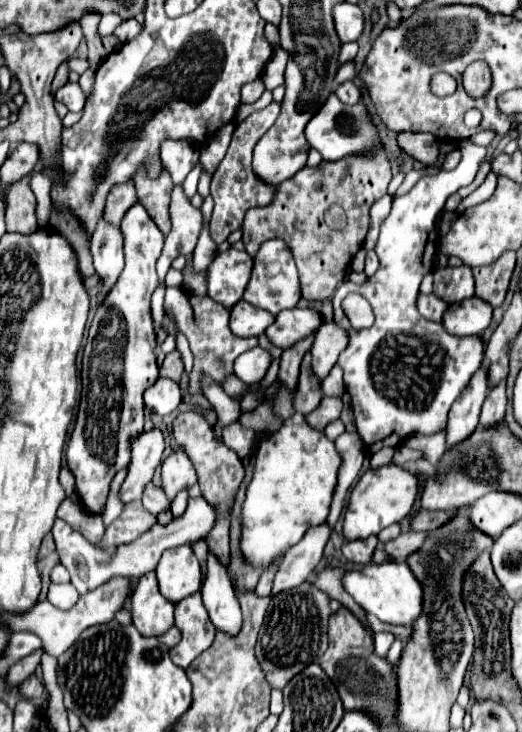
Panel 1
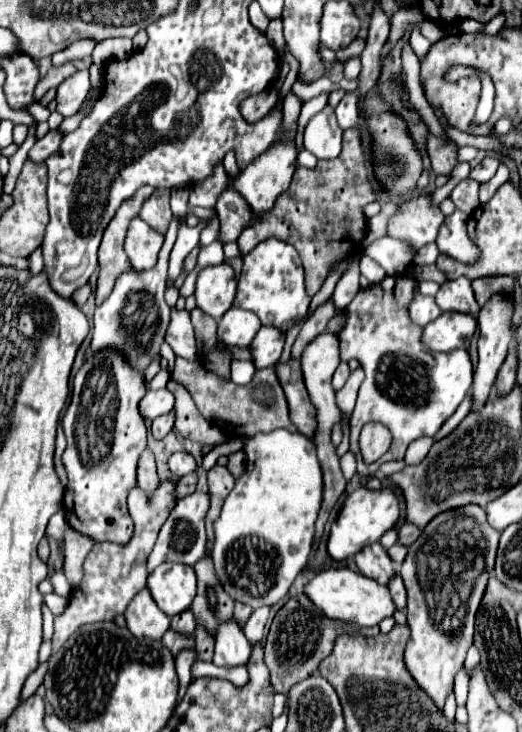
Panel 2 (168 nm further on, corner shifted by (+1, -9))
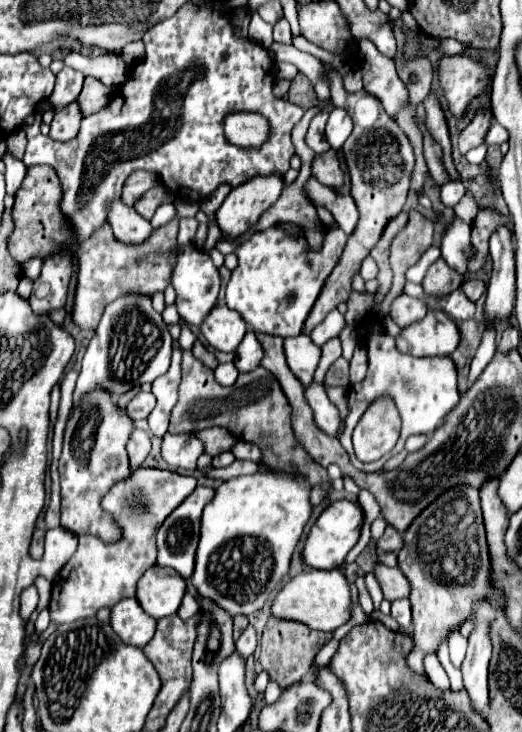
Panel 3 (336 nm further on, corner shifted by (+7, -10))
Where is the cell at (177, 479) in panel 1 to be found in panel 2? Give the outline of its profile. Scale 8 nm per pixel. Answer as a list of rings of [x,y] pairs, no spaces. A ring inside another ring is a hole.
[[[177,451],[169,459],[169,469],[171,469],[171,473],[173,473],[175,479],[181,479],[183,475],[187,475],[187,473],[191,473],[191,471],[197,469],[197,461],[195,461],[195,457],[191,453]]]

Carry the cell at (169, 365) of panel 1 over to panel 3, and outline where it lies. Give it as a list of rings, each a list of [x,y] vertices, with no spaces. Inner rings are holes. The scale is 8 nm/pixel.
[[[205,428],[203,432],[193,432],[195,436],[199,436],[199,440],[205,446],[205,454],[209,456],[217,456],[225,450],[229,450],[237,440],[225,430],[225,428]]]

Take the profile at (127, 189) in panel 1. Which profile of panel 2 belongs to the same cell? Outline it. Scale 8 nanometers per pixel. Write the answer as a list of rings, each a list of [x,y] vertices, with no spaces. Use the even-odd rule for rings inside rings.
[[[135,193],[127,203],[119,207],[119,211],[115,213],[115,219],[111,219],[111,223],[107,225],[107,231],[99,247],[99,279],[95,289],[97,305],[101,305],[107,299],[107,295],[115,285],[115,279],[121,273],[131,271],[131,263],[123,251],[123,239],[131,223],[131,217],[139,215],[143,201],[145,201],[145,195]]]

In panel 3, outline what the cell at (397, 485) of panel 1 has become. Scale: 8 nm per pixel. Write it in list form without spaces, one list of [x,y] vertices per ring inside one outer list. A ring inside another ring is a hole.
[[[337,500],[337,502],[329,504],[323,510],[323,514],[317,518],[315,526],[311,528],[311,532],[307,536],[305,550],[303,550],[305,564],[309,564],[313,568],[321,568],[321,570],[333,570],[333,568],[343,566],[345,556],[349,554],[349,550],[361,538],[363,522],[365,522],[365,512],[359,506],[359,502],[355,502],[355,500]]]

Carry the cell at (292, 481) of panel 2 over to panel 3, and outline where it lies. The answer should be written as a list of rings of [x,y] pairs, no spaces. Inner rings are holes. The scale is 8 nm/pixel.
[[[265,470],[223,482],[215,490],[215,498],[203,510],[201,540],[197,548],[195,574],[191,578],[197,594],[215,600],[231,616],[259,612],[289,572],[291,556],[311,518],[309,492],[311,486],[307,482],[307,476],[283,470]]]

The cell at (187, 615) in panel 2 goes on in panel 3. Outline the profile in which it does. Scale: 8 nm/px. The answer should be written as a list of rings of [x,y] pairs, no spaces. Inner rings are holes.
[[[187,592],[185,598],[183,598],[183,602],[181,602],[181,606],[179,606],[177,616],[179,616],[181,620],[189,620],[189,618],[193,618],[197,612],[199,612],[199,604],[197,604],[197,600],[195,600],[193,594]]]

